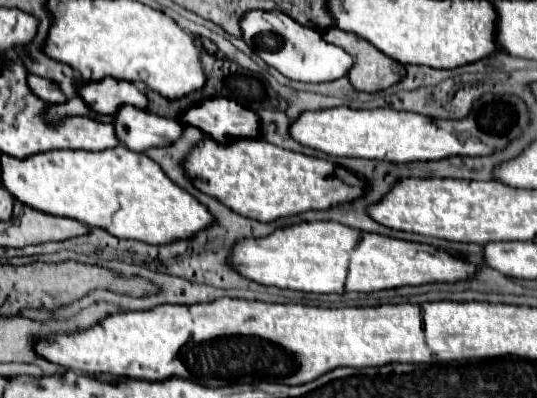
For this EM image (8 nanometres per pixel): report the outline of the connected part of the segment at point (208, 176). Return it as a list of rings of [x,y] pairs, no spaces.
[[[205,139],[191,151],[185,169],[203,193],[219,197],[229,209],[261,223],[305,211],[331,209],[365,195],[365,187],[345,183],[333,163],[281,149],[263,139],[241,139],[233,145],[219,145],[213,139]]]

